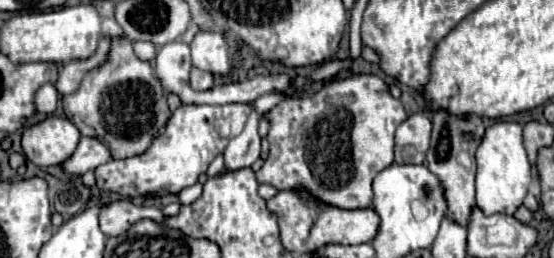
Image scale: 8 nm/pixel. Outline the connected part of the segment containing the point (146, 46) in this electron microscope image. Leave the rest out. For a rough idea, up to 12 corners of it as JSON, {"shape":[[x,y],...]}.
{"shape":[[135,42],[135,54],[145,62],[155,58],[151,42]]}

